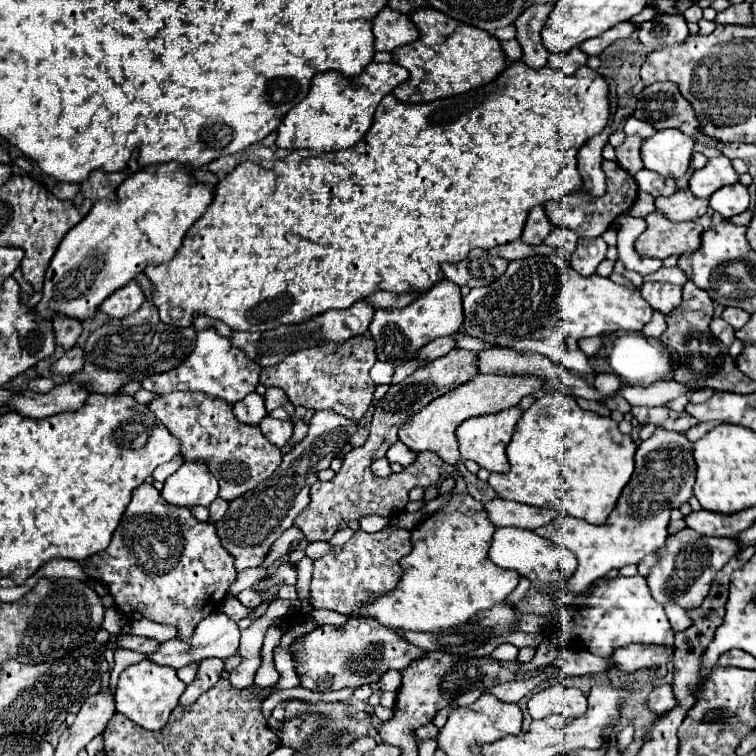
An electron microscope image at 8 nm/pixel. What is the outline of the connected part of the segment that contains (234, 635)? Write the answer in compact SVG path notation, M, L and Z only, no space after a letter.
M217 611L217 613L211 613L209 617L205 617L195 627L195 633L191 635L191 639L187 639L187 641L169 639L159 647L159 651L149 655L149 659L157 665L169 665L173 669L181 669L189 663L197 663L197 661L207 659L207 657L219 657L219 659L231 657L231 655L235 655L237 647L239 647L239 627L229 617L225 617L223 613Z

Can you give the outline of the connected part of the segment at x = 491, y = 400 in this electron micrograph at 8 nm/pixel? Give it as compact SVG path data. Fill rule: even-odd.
M475 375L473 381L449 391L443 397L437 397L431 401L427 407L423 407L419 413L411 417L401 429L399 429L399 439L415 453L421 451L431 451L449 465L459 463L459 449L457 449L457 437L455 429L459 423L463 423L469 417L479 417L479 415L489 415L489 413L499 413L503 409L515 407L521 397L537 393L539 385L543 381L537 377L499 377L499 375Z

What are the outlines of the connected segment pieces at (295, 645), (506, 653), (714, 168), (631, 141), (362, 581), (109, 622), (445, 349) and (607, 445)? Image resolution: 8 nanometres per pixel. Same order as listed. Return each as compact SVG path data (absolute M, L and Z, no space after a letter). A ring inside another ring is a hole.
M347 619L345 625L319 625L307 637L293 641L289 645L295 673L301 679L301 687L311 691L337 691L343 687L357 689L361 685L371 685L381 679L389 669L405 669L411 661L425 655L423 649L415 649L393 629L385 629L375 619Z
M509 643L497 645L495 651L493 651L495 659L499 659L499 661L515 661L517 659L517 653L519 653L519 649L515 645L509 645Z
M713 157L707 161L707 165L691 175L689 189L697 197L711 197L717 189L725 185L737 183L739 175L735 173L731 161L727 157Z
M627 135L625 143L615 149L617 151L617 163L627 173L637 173L639 169L643 169L643 163L641 163L641 157L639 157L641 141L643 139L639 135Z
M387 525L379 533L365 533L357 529L353 537L313 561L311 579L311 605L313 609L329 609L353 617L373 595L385 595L399 583L401 559L411 553L411 531Z
M109 607L109 609L105 611L105 621L103 621L103 627L105 627L111 635L117 635L125 623L127 623L127 619L125 619L125 615L123 615L119 609Z
M449 335L449 337L439 337L439 339L431 341L429 345L425 345L425 347L415 355L415 359L421 359L423 365L427 365L427 363L431 363L431 361L437 359L437 357L447 355L447 353L449 353L451 349L455 349L455 347L457 347L457 341L455 341L453 335Z
M545 393L517 421L507 445L509 473L491 473L489 485L499 497L547 507L603 525L633 473L637 445L631 435L619 431L617 421L583 411L565 393Z

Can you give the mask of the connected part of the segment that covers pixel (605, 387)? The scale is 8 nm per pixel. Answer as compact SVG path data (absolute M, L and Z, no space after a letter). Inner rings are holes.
M597 373L593 385L597 391L601 391L605 395L613 395L615 391L619 391L621 381L619 381L619 377L615 377L615 373Z

